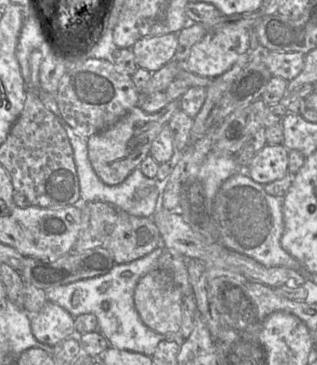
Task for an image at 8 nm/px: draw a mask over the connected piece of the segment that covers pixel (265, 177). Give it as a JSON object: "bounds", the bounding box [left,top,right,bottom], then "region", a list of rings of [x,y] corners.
{"bounds":[244,144,289,185],"region":[[[266,144],[244,171],[256,182],[266,185],[288,174],[289,150],[283,144]]]}

